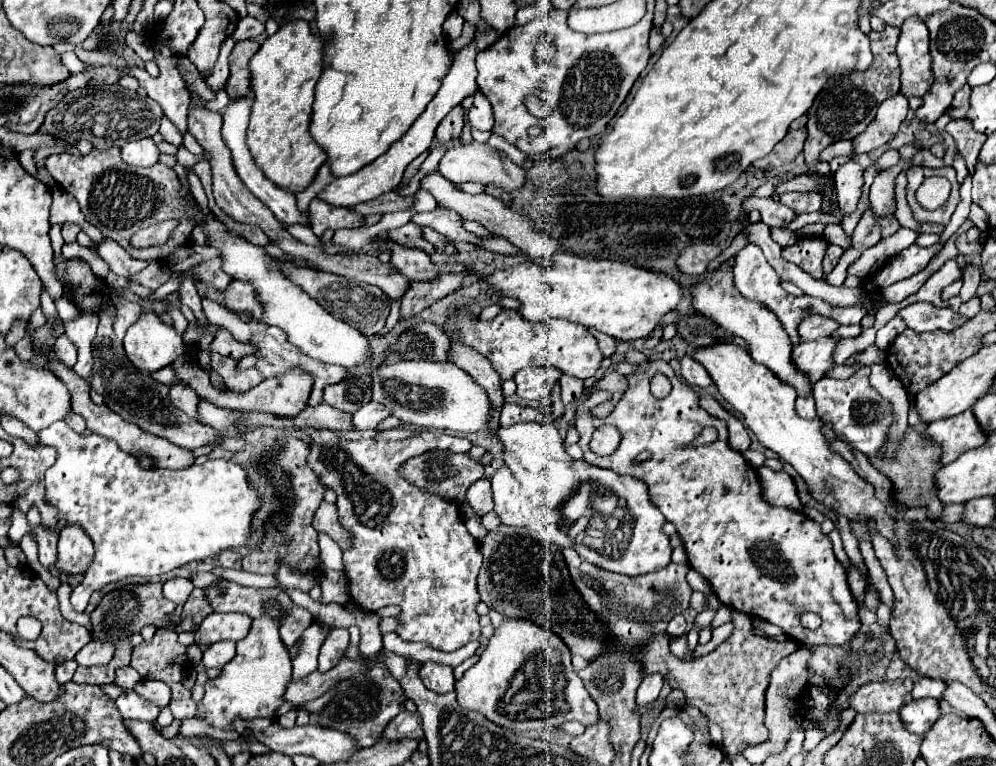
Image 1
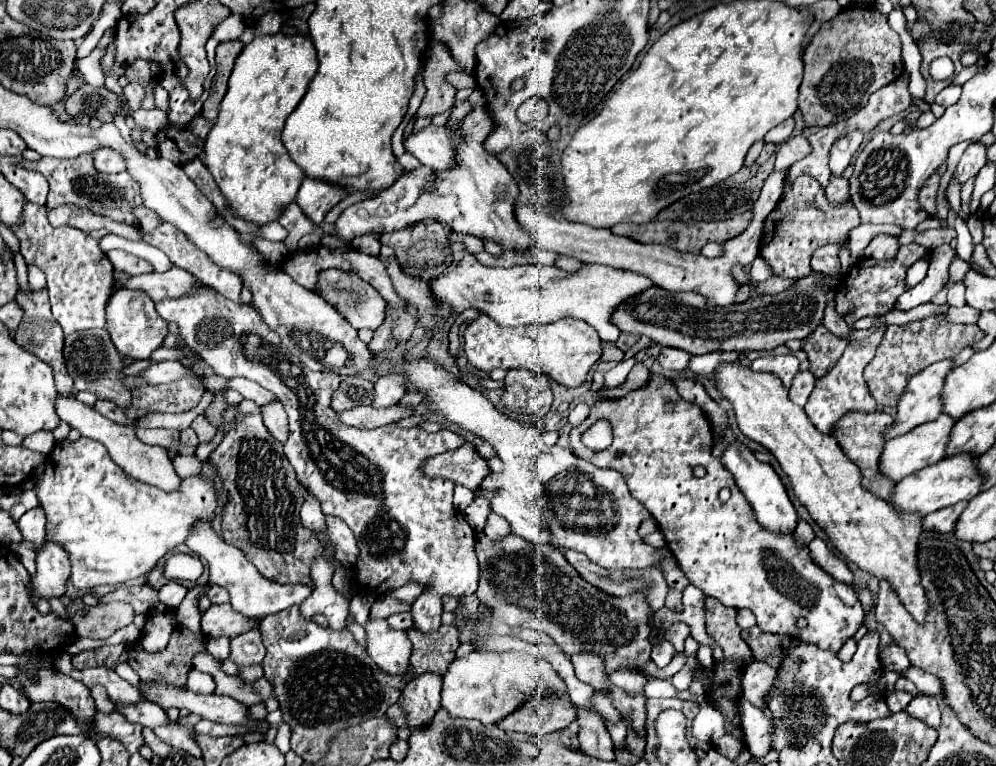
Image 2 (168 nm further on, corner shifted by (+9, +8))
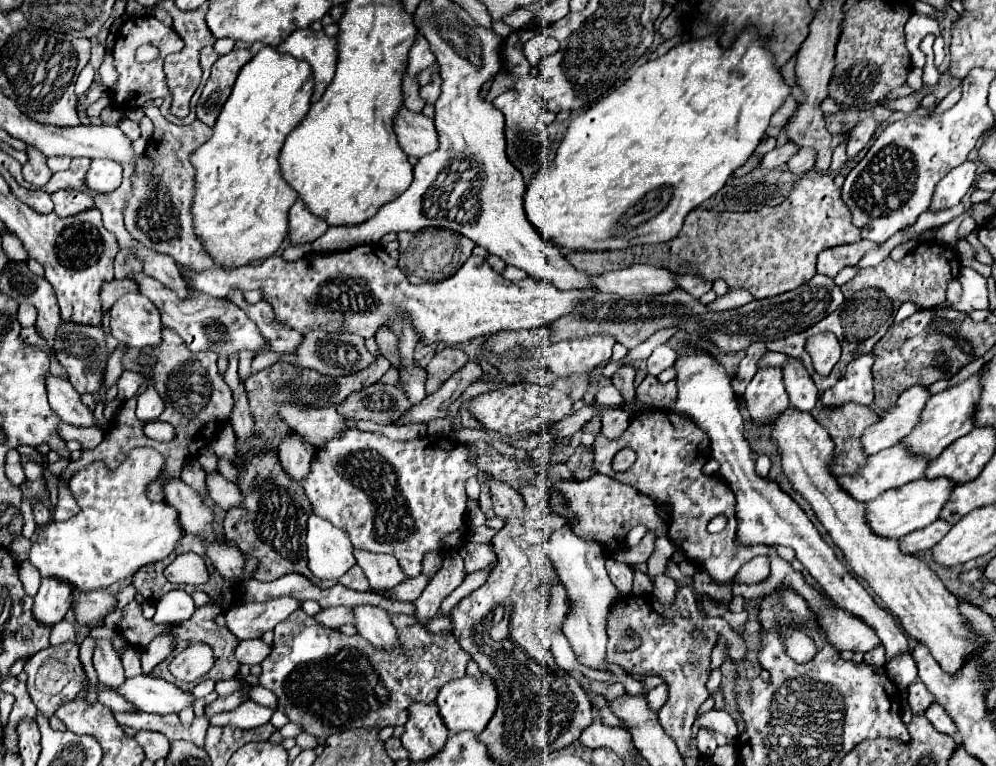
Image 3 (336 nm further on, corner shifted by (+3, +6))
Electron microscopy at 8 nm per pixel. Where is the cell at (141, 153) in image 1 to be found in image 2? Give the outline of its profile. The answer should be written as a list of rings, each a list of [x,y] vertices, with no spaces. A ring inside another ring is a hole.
[[[100,149],[94,155],[94,165],[98,171],[104,173],[120,173],[124,171],[124,155],[112,149]]]

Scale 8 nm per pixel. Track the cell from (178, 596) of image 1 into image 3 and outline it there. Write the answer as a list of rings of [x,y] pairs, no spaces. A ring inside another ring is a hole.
[[[174,589],[162,595],[156,603],[154,623],[182,623],[194,615],[196,607],[192,597],[184,589]]]

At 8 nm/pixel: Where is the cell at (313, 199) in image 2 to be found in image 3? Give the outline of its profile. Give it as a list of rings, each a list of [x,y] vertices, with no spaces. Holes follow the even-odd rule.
[[[296,201],[288,211],[288,237],[292,245],[312,243],[326,233],[328,225],[306,211],[302,201]]]

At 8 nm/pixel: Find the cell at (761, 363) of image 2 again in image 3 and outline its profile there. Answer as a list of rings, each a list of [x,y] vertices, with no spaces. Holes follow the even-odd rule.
[[[758,369],[744,393],[744,399],[754,425],[762,427],[772,423],[788,407],[788,395],[782,383],[782,369]]]

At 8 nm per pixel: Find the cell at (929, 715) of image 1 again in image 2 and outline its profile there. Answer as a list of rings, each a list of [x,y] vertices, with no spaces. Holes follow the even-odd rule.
[[[916,695],[904,711],[908,715],[912,715],[914,719],[924,721],[928,727],[938,729],[938,725],[940,725],[940,707],[938,707],[938,699],[934,699],[934,697]]]

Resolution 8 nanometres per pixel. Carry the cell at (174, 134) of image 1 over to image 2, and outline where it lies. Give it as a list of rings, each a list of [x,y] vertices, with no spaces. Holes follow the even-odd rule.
[[[129,83],[125,88],[123,88],[127,103],[133,111],[140,108],[140,104],[145,97],[144,88],[137,83]]]

